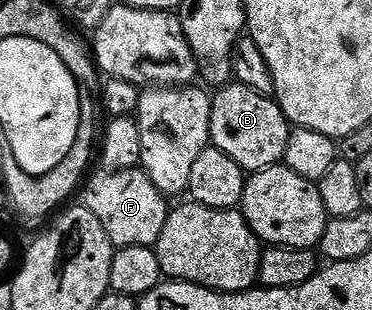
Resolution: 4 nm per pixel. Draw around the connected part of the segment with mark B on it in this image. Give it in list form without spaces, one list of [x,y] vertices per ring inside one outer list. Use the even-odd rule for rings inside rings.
[[[228,84],[214,91],[211,100],[211,142],[244,172],[268,170],[287,157],[292,125],[274,97],[259,94],[248,86]]]

